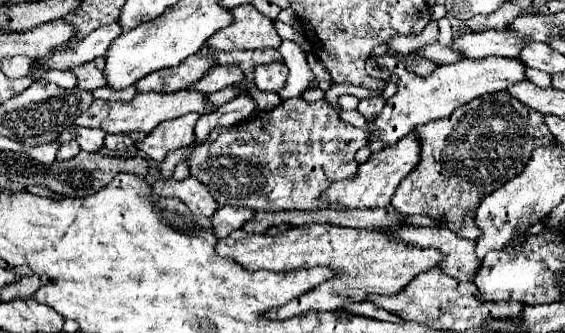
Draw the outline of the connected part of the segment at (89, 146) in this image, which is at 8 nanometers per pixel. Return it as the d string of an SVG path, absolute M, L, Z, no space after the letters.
M70 125L62 135L58 135L56 143L64 143L64 141L74 139L82 151L96 153L104 147L104 137L106 137L106 133L100 129L84 129L78 125Z

